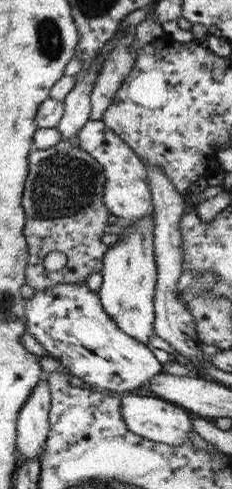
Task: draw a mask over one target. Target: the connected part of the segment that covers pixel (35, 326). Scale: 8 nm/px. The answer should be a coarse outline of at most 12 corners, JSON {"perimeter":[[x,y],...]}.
{"perimeter":[[85,283],[35,290],[24,328],[71,375],[143,393],[163,371]]}

